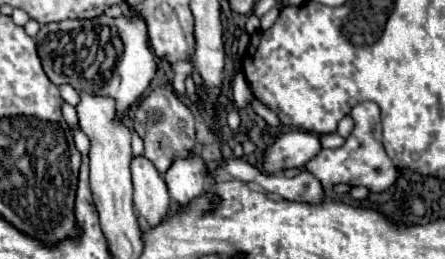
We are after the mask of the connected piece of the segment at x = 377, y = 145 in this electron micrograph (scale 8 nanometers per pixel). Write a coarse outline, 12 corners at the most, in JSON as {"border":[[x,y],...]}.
{"border":[[358,102],[344,146],[306,164],[324,186],[388,192],[380,108]]}

